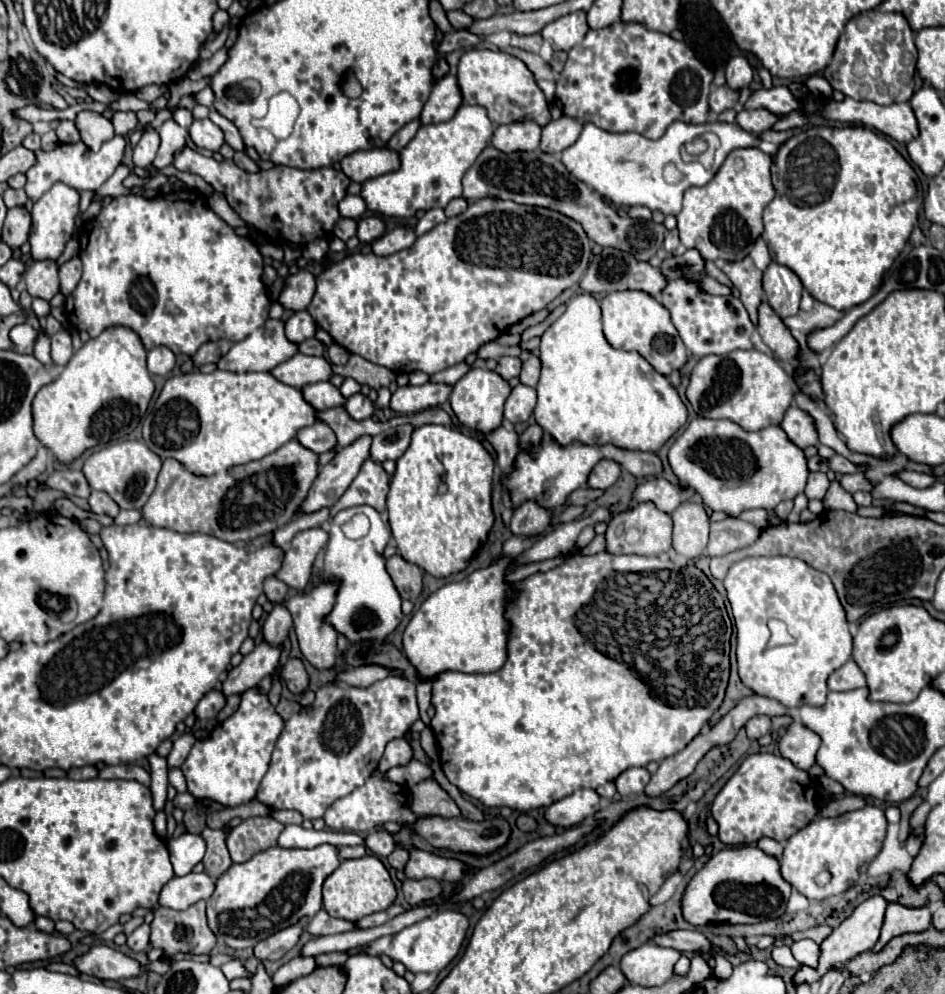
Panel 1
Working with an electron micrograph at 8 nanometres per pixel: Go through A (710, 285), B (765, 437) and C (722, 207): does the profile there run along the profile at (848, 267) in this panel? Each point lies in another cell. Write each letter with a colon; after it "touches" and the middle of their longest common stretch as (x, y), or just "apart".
A: apart
B: apart
C: touches (773, 196)

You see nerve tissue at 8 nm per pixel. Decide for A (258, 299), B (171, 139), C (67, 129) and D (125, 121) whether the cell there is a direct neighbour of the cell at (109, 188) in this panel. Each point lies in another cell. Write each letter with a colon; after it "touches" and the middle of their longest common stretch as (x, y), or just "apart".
A: touches (122, 195)
B: apart
C: apart
D: apart

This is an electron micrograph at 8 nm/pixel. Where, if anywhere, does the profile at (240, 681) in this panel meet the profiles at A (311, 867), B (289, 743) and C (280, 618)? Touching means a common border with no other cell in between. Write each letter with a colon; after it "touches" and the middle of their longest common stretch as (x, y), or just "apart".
A: apart
B: apart
C: touches (269, 644)

